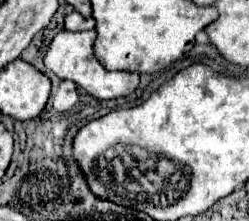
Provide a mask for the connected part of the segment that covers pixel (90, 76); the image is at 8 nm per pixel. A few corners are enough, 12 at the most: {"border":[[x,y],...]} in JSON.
{"border":[[96,30],[58,32],[44,56],[62,80],[110,100],[134,92],[138,74],[106,70]]}

